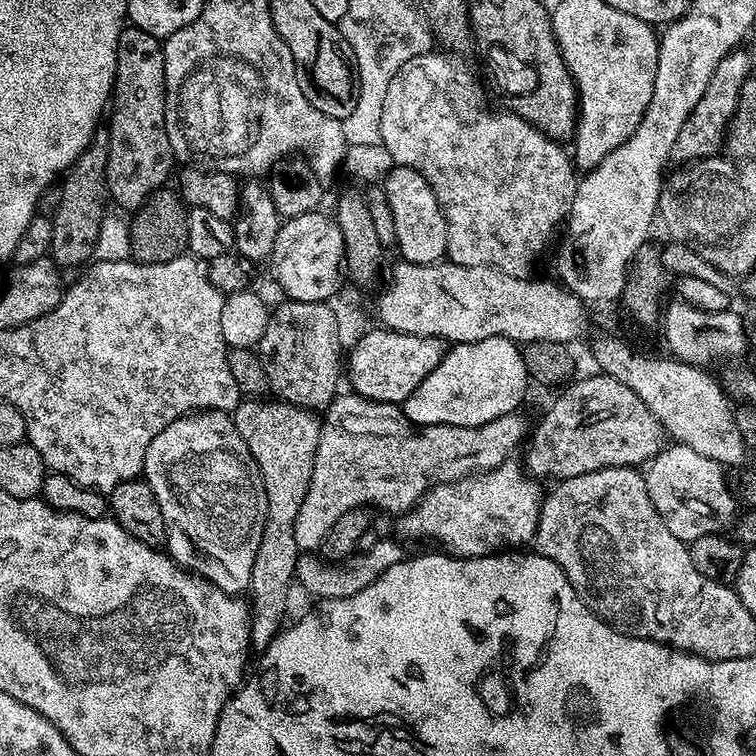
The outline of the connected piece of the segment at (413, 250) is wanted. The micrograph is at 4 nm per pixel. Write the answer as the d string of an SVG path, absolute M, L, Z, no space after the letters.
M397 164L389 169L382 181L386 202L392 215L394 248L400 251L399 259L405 264L438 264L449 255L448 223L430 190L430 182L418 170Z

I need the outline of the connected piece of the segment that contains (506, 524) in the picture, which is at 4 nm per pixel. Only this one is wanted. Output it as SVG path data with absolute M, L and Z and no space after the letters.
M509 458L488 472L478 472L434 486L416 507L399 517L399 535L405 541L437 540L441 544L437 545L445 553L457 558L490 556L531 545L536 538L540 517L541 485L514 461Z

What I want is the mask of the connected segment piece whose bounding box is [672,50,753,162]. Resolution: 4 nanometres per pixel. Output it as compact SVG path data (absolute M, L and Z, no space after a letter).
M733 50L718 62L714 74L710 74L710 82L706 85L706 91L702 98L698 98L698 106L690 110L690 118L686 118L682 130L678 134L678 142L674 142L672 160L684 160L683 162L695 162L706 160L715 156L725 147L725 136L728 124L732 121L732 115L739 102L739 92L742 90L744 81L748 79L752 64L744 50Z

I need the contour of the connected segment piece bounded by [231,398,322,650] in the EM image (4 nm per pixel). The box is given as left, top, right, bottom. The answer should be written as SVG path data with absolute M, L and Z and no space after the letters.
M256 398L241 399L231 417L262 474L262 486L266 490L268 503L266 526L254 558L250 585L251 647L263 650L281 632L285 623L284 611L288 608L288 595L294 589L296 563L302 554L298 542L294 542L294 521L298 518L298 510L302 510L306 490L310 490L322 420L315 411L285 404L275 398L263 402Z

